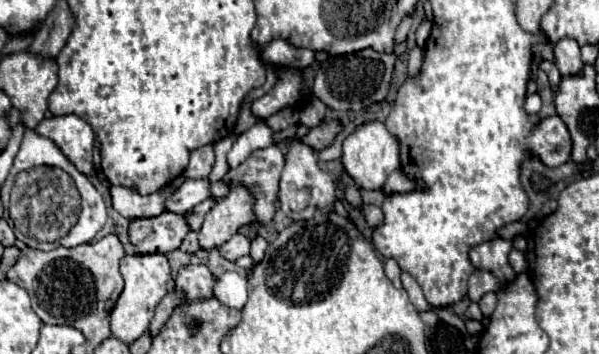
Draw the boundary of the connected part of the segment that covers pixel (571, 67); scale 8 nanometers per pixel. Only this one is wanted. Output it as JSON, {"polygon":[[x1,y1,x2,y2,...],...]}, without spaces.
{"polygon":[[565,37,557,41,553,53,555,53,555,65,561,71,561,75,575,75,577,71,581,71,583,61,581,61,581,51,575,39]]}

